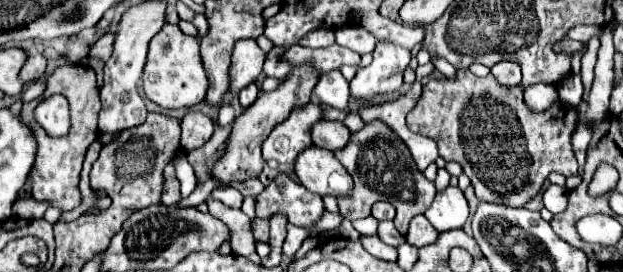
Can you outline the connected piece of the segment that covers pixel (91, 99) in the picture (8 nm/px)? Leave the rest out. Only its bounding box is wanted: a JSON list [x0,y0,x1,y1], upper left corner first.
[21,63,101,211]

